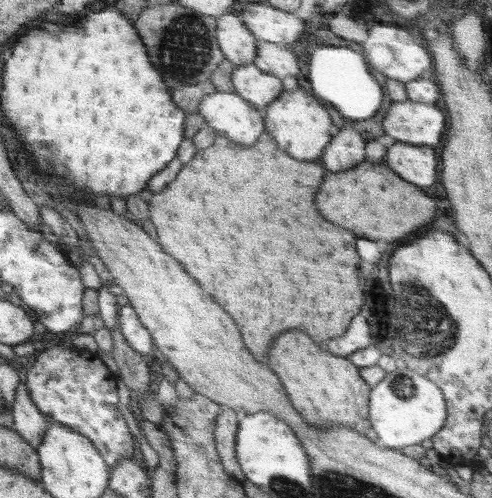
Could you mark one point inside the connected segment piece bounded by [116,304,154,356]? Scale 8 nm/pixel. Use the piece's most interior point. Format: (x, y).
(136, 334)

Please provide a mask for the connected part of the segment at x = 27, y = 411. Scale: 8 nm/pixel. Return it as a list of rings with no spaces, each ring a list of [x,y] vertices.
[[[20,384],[17,389],[17,398],[13,404],[13,415],[15,422],[12,428],[23,436],[32,447],[38,448],[44,441],[50,422],[45,415],[39,411],[31,399],[30,390],[25,384]]]

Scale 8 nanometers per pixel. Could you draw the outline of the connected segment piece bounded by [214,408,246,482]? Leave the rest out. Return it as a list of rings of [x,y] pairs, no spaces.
[[[225,408],[218,416],[218,424],[215,426],[215,440],[218,454],[222,459],[223,467],[226,468],[228,476],[232,476],[244,482],[246,480],[244,473],[240,471],[240,465],[236,461],[236,436],[241,413],[231,408]]]

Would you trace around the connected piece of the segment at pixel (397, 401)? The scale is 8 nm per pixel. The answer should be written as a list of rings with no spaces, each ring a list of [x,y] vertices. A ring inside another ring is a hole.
[[[407,366],[396,367],[396,370],[387,372],[385,377],[371,387],[370,394],[370,421],[378,437],[378,447],[402,450],[404,446],[418,445],[422,440],[432,439],[439,430],[446,425],[447,404],[443,391],[435,382],[422,378]]]

